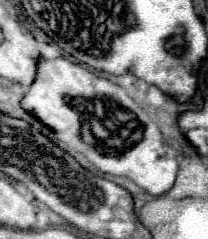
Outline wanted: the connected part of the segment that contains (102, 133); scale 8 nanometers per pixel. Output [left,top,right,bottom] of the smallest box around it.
[22,57,178,197]

